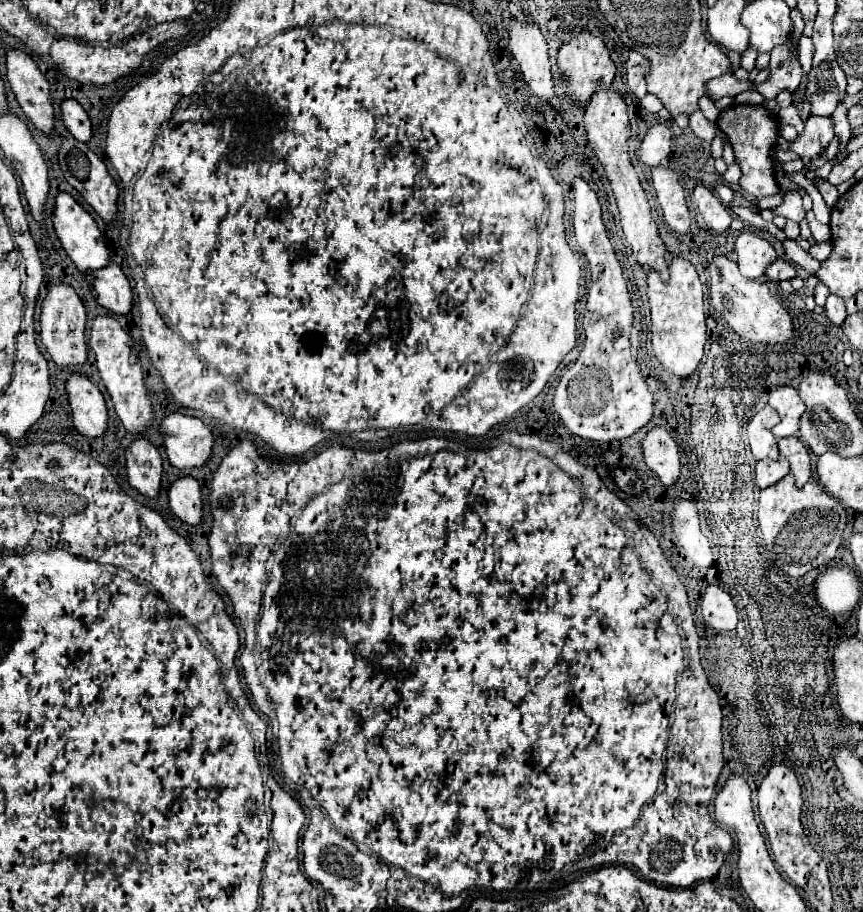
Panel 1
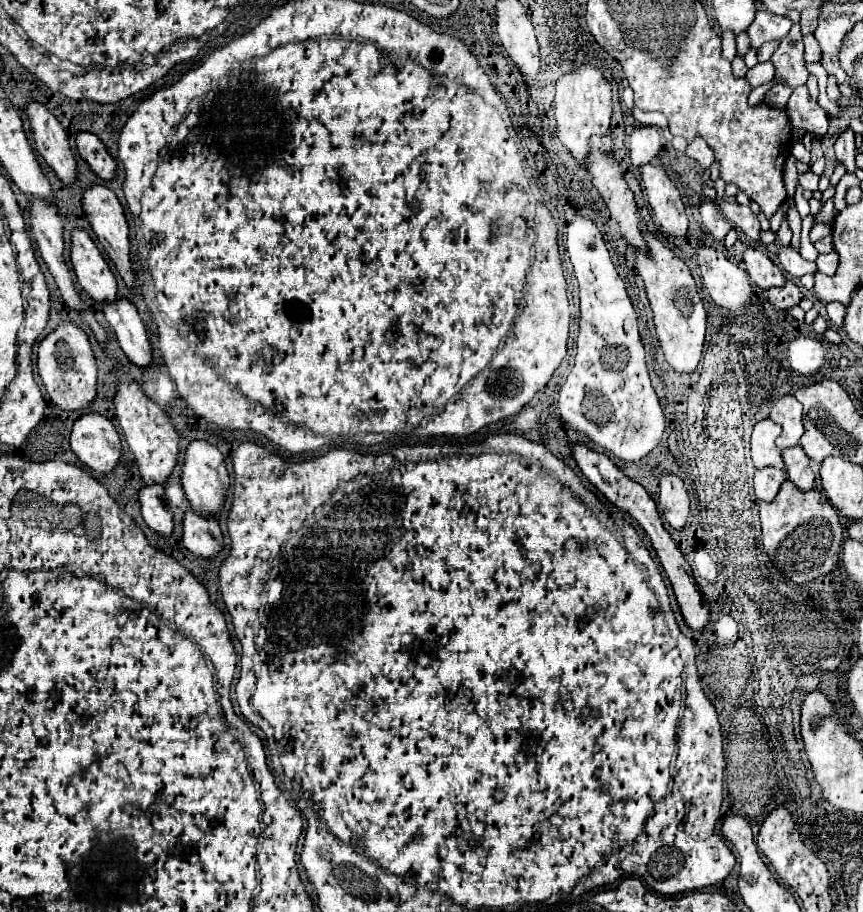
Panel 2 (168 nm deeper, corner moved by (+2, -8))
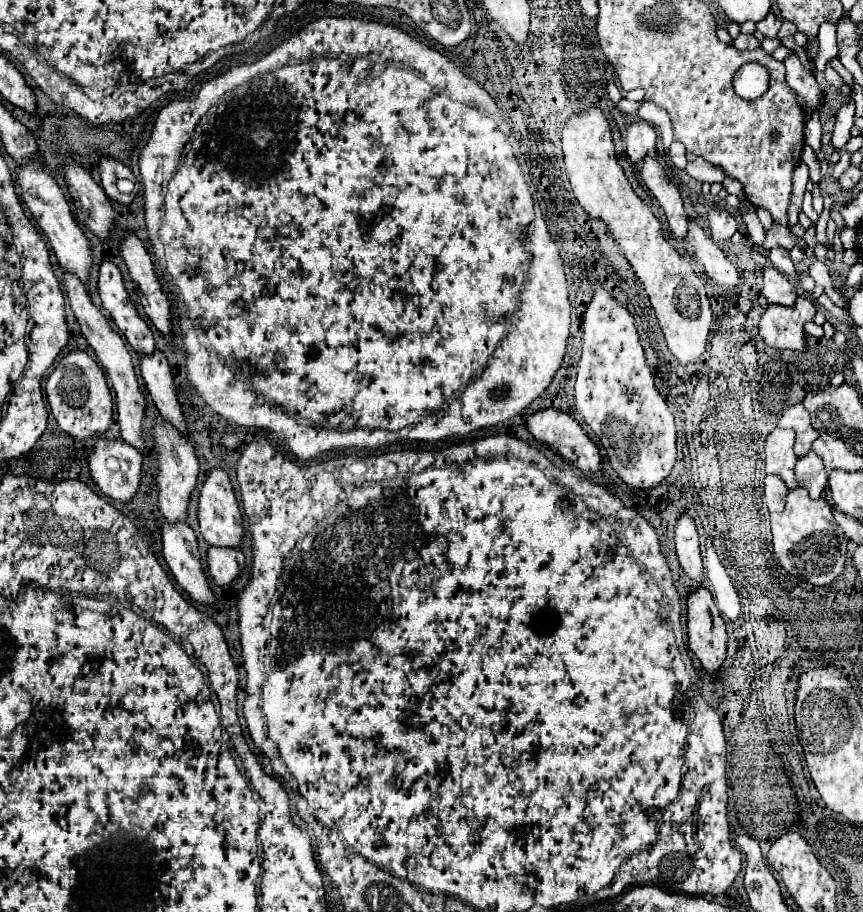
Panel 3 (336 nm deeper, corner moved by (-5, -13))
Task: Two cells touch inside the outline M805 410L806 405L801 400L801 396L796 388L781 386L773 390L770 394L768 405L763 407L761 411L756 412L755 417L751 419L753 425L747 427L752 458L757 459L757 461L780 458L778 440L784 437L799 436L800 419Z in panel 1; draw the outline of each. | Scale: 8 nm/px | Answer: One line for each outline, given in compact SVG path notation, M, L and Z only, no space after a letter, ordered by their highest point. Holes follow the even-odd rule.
M790 386L776 388L771 392L768 404L780 417L780 423L773 428L777 440L799 436L800 419L806 405L801 400L798 390Z
M768 404L761 411L756 412L751 421L753 425L747 427L747 435L749 435L752 458L757 461L780 458L778 440L773 434L773 428L780 423L777 411Z

